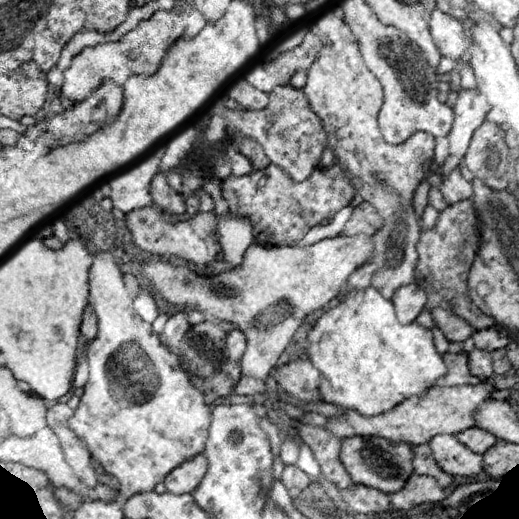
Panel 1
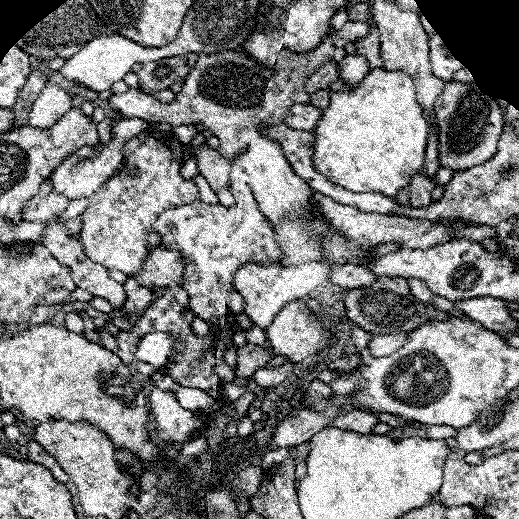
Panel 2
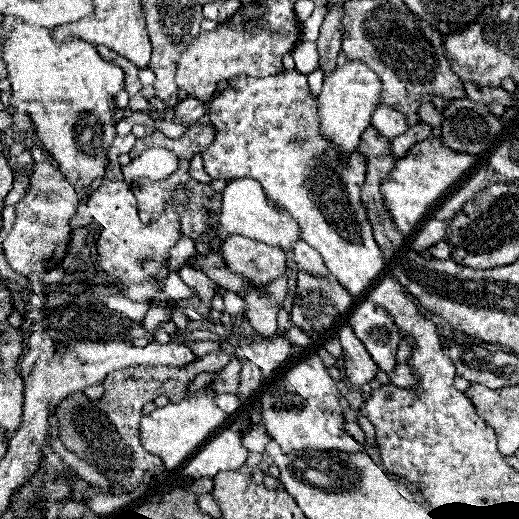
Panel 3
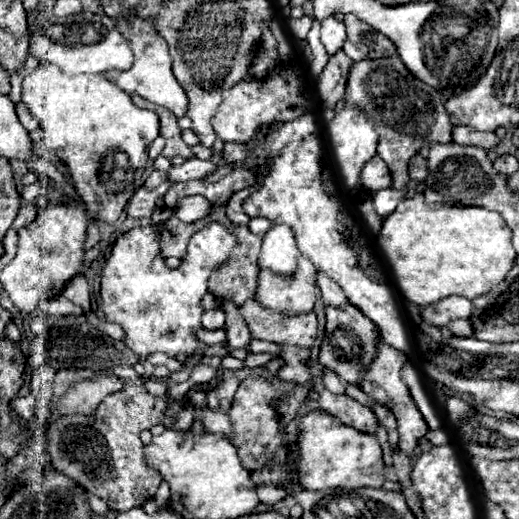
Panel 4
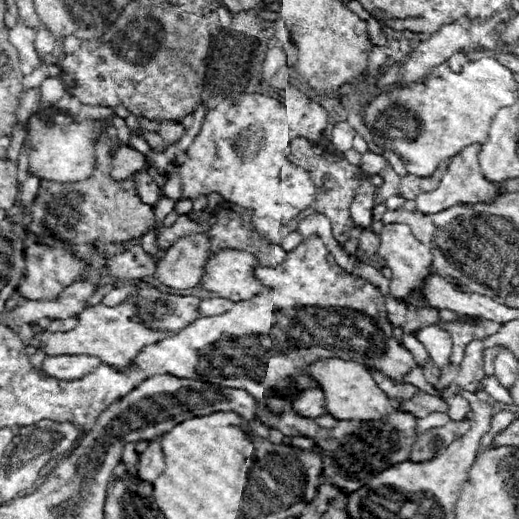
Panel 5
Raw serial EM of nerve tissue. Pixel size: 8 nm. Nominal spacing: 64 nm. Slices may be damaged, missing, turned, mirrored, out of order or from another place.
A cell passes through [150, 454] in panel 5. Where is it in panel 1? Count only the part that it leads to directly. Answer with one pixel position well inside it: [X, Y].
[300, 380]

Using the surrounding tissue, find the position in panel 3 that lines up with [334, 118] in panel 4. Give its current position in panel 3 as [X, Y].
[339, 60]

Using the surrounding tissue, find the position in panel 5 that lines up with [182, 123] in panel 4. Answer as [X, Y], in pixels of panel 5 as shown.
[414, 197]

